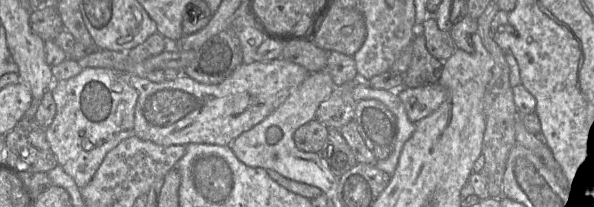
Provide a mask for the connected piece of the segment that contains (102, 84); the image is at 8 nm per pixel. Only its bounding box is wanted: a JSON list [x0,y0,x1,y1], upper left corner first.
[45,67,138,189]

